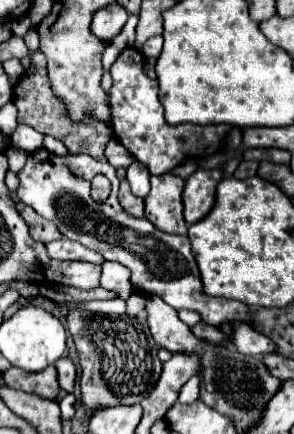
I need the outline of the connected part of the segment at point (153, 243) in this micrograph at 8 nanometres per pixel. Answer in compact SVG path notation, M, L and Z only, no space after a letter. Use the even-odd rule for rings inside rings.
M34 152L28 154L28 162L18 178L18 198L24 204L34 208L46 220L54 222L62 236L102 254L106 260L114 260L126 266L130 270L132 286L138 286L144 294L160 294L160 298L176 310L196 310L202 314L202 322L210 326L222 326L232 320L246 318L246 304L228 298L214 298L202 290L200 272L196 268L188 236L166 234L150 220L134 218L122 210L116 200L120 180L108 162L98 162L86 154L68 154L56 158L50 152ZM96 174L104 174L112 182L112 192L104 202L90 198L90 182Z

